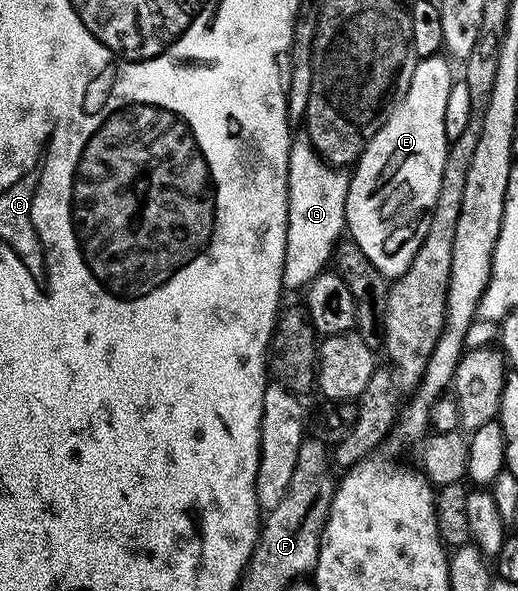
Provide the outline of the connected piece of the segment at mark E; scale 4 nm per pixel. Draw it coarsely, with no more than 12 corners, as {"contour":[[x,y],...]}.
{"contour":[[442,54],[349,175],[346,230],[391,281],[409,269],[449,146]]}

